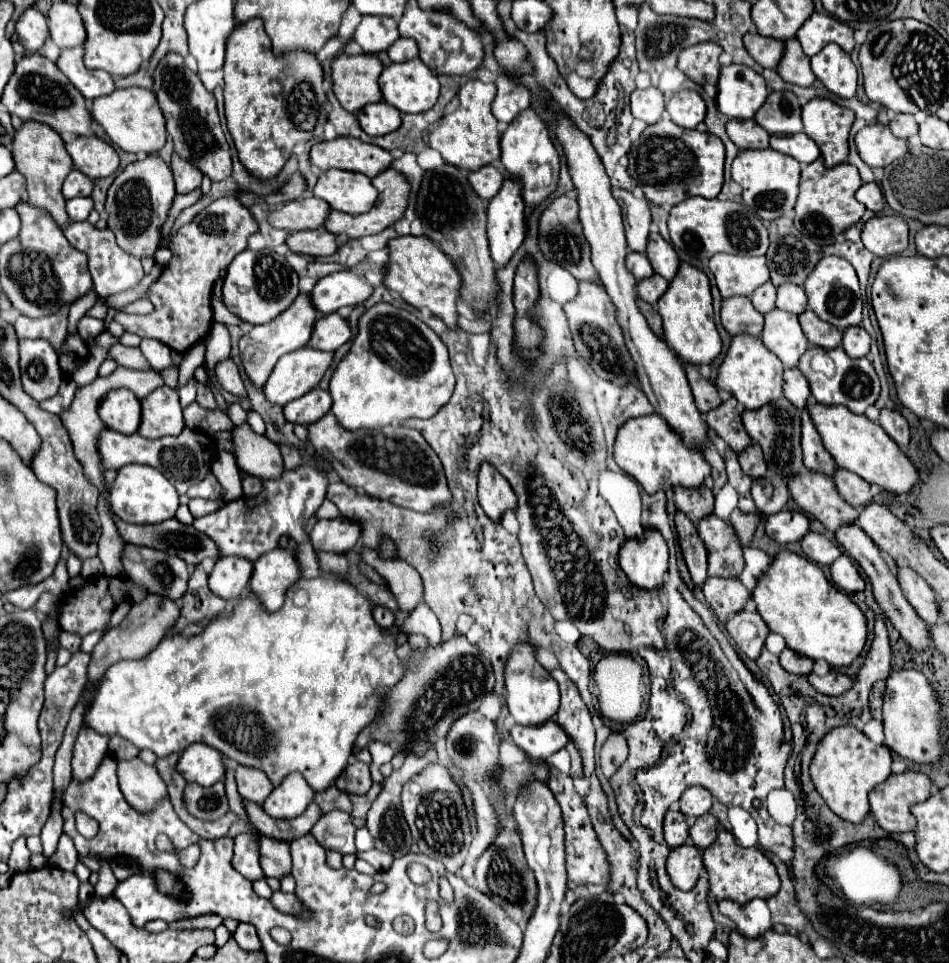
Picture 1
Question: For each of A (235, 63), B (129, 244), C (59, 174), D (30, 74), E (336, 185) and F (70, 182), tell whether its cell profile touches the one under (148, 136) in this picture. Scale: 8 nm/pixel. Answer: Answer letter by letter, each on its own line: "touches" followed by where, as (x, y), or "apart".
A: apart
B: touches (147, 154)
C: apart
D: touches (90, 112)
E: apart
F: apart

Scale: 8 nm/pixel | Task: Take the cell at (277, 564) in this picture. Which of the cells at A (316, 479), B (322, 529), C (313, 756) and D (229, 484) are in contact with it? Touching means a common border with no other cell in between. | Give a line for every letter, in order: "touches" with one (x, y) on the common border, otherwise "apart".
A: touches (297, 564)
B: apart
C: touches (280, 606)
D: apart

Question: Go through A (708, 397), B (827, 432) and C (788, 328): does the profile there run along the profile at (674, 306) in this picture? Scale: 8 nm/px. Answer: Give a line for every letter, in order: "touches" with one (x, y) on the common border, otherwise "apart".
A: touches (691, 364)
B: apart
C: apart

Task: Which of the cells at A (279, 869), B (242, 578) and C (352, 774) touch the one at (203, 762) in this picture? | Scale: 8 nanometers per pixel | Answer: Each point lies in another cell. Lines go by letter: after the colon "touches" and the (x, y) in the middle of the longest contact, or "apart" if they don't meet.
A: apart
B: apart
C: apart

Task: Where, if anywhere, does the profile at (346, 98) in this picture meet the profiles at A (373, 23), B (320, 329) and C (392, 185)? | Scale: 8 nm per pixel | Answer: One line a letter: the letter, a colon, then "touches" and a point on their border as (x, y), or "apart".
A: touches (369, 53)
B: apart
C: apart

